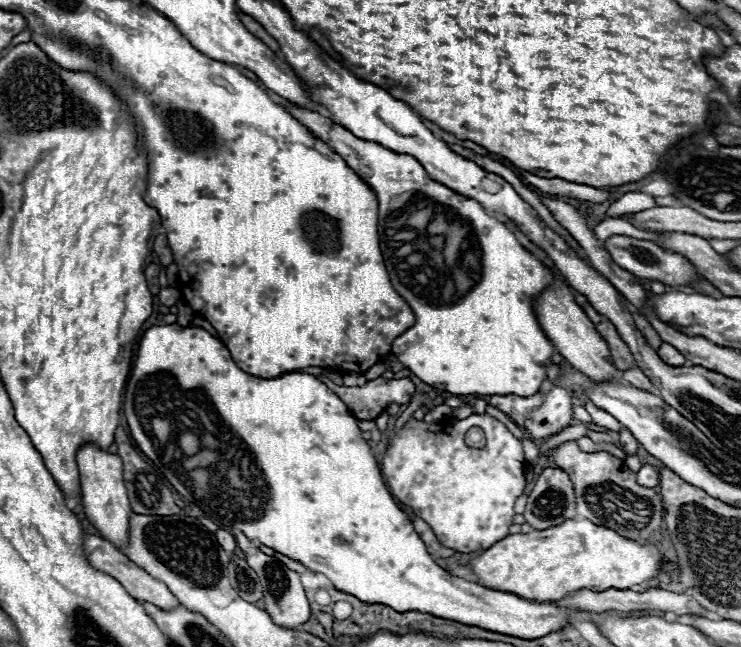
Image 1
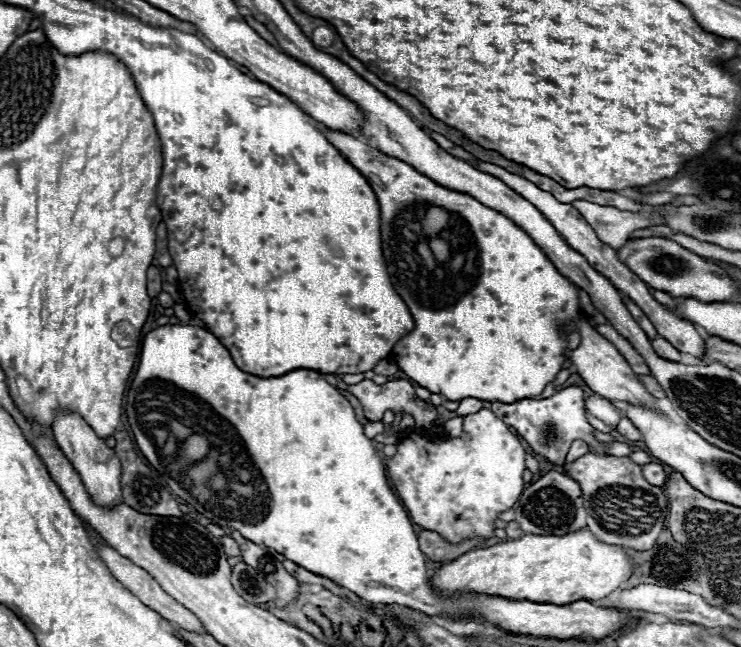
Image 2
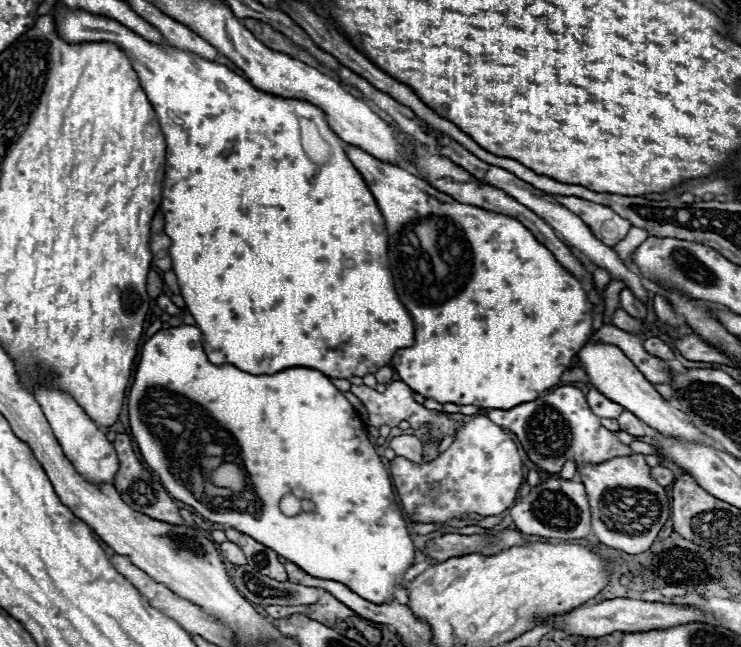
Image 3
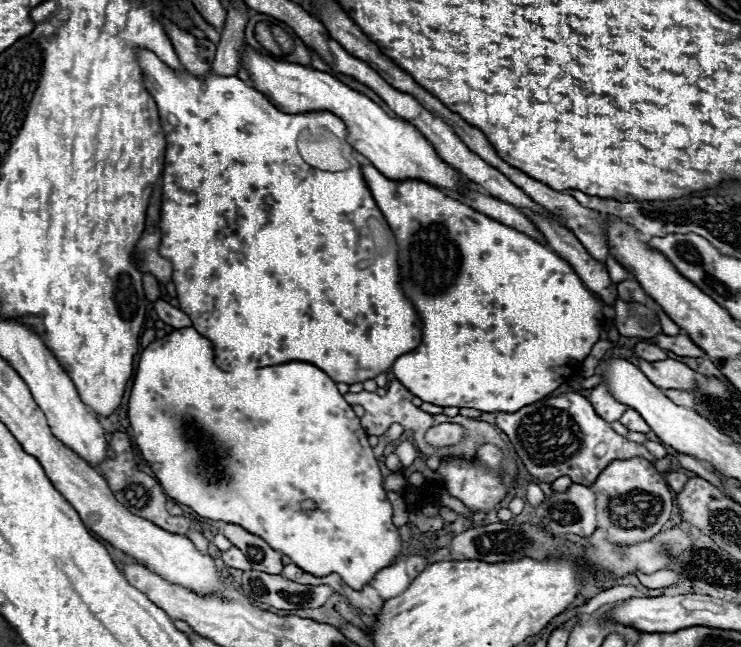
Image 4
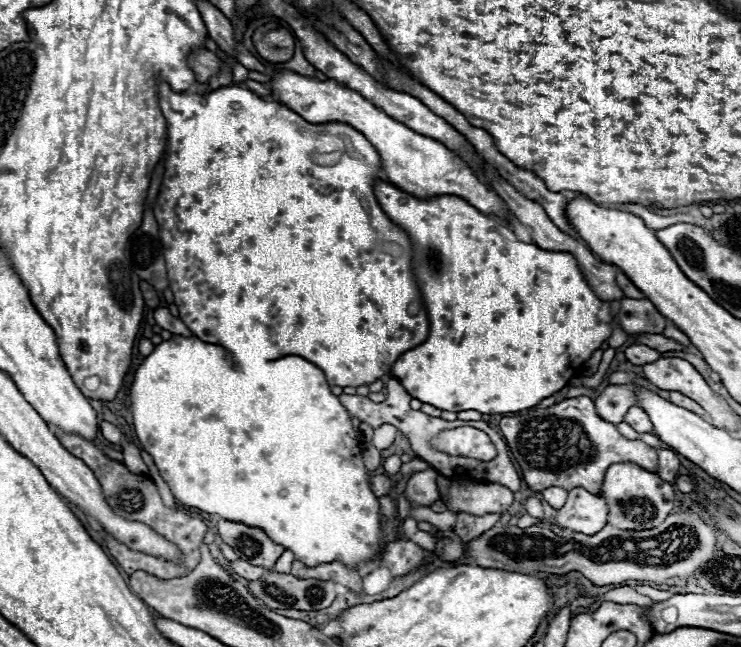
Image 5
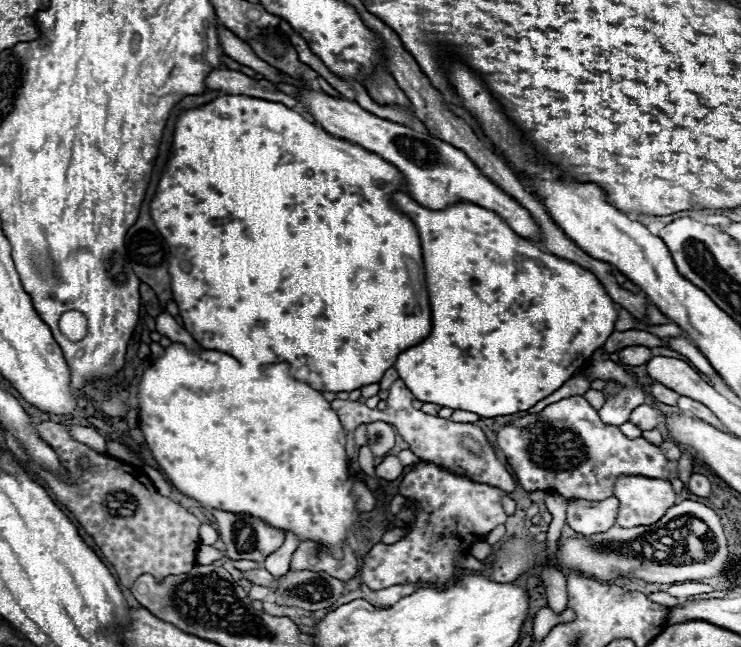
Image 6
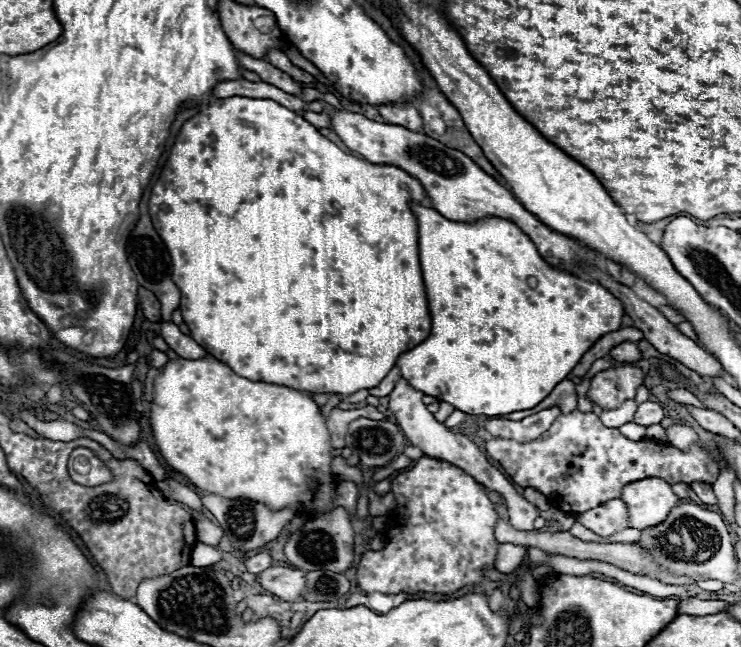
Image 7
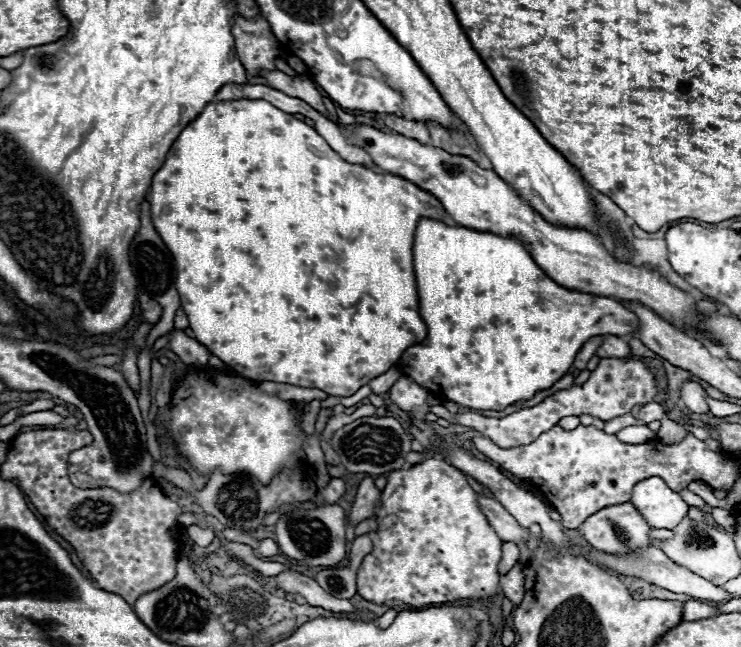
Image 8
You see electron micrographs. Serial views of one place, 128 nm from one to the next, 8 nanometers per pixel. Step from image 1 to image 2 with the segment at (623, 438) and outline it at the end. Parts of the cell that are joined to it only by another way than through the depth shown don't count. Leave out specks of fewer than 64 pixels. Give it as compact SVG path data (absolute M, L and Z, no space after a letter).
M622 418L622 420L618 422L618 428L616 428L616 430L618 430L618 434L620 434L620 436L628 438L630 442L636 442L636 440L642 440L640 432L638 432L638 430L634 428L634 424L632 424L630 420L624 420L624 418Z

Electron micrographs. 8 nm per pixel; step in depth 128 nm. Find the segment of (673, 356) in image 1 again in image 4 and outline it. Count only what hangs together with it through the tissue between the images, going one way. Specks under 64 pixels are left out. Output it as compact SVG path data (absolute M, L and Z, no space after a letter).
M646 342L636 344L634 354L640 356L642 360L666 360L666 358L668 358L668 356L666 356L666 350L658 348L658 346L654 346L654 344L646 344Z

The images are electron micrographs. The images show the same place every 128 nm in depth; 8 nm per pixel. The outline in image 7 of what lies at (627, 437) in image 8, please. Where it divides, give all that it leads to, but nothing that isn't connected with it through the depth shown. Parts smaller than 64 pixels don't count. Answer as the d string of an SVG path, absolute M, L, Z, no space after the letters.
M628 422L628 424L620 426L620 432L622 432L624 436L628 436L630 440L642 440L642 438L644 438L644 434L646 434L646 428L644 428L644 426L640 426L640 424Z

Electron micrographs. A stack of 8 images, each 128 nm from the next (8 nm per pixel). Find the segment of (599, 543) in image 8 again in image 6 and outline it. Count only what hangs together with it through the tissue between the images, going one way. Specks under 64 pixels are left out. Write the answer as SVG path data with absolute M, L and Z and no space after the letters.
M614 496L600 502L570 500L566 512L566 524L582 536L592 536L598 532L606 532L610 526L614 526L616 512L618 512L618 500Z

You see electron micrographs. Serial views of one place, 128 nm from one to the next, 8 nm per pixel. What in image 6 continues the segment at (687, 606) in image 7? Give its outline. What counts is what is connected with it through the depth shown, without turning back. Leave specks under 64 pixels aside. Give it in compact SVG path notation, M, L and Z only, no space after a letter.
M652 592L652 594L646 594L652 602L656 602L656 604L662 604L662 606L672 606L672 604L680 604L680 600L678 598L672 598L670 594L666 594L666 592Z

